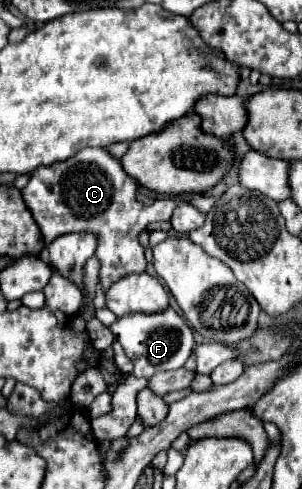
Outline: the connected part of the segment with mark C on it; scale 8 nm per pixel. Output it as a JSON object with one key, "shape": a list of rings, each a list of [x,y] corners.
{"shape":[[[85,147],[63,163],[35,169],[29,183],[21,189],[21,195],[45,243],[51,243],[59,235],[81,231],[89,231],[97,237],[97,259],[101,261],[99,277],[107,289],[109,283],[115,283],[115,279],[123,275],[145,271],[145,249],[139,243],[139,233],[147,223],[167,221],[177,207],[177,201],[171,199],[145,205],[137,199],[137,189],[137,179],[125,173],[121,161],[115,159],[109,149]]]}

